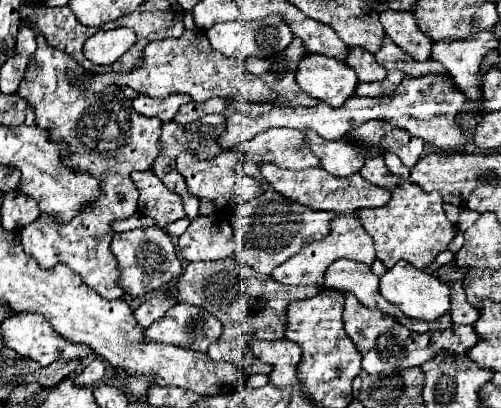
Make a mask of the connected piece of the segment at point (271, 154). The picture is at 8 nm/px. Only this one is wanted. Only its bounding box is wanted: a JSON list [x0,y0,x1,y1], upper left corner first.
[238,127,319,176]

